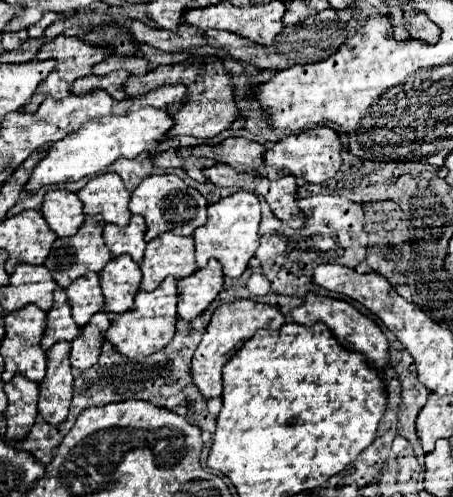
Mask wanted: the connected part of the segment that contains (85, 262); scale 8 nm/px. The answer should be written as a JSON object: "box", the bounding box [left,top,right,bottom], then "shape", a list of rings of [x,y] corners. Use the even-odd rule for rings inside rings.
{"box":[45,216,113,288],"shape":[[[87,216],[85,222],[81,224],[81,228],[77,230],[75,236],[69,238],[57,238],[51,246],[51,252],[45,260],[45,268],[51,272],[53,280],[61,286],[67,288],[69,282],[73,282],[75,278],[83,276],[85,272],[101,272],[103,266],[113,258],[103,242],[101,230],[105,226],[105,220],[101,216]]]}

